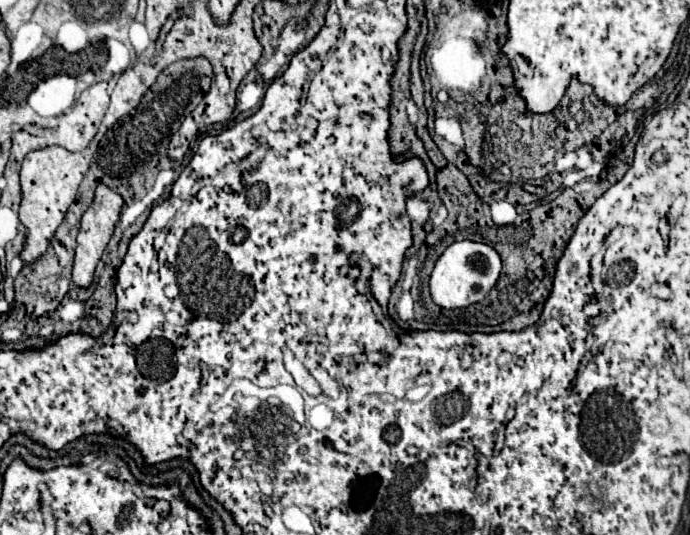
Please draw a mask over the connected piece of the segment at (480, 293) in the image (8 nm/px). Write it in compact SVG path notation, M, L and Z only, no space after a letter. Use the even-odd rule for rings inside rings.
M469 240L455 242L435 262L435 268L433 268L433 274L429 280L431 298L441 308L471 306L475 302L481 302L489 294L489 290L495 286L499 274L501 274L501 258L491 246L469 242Z

